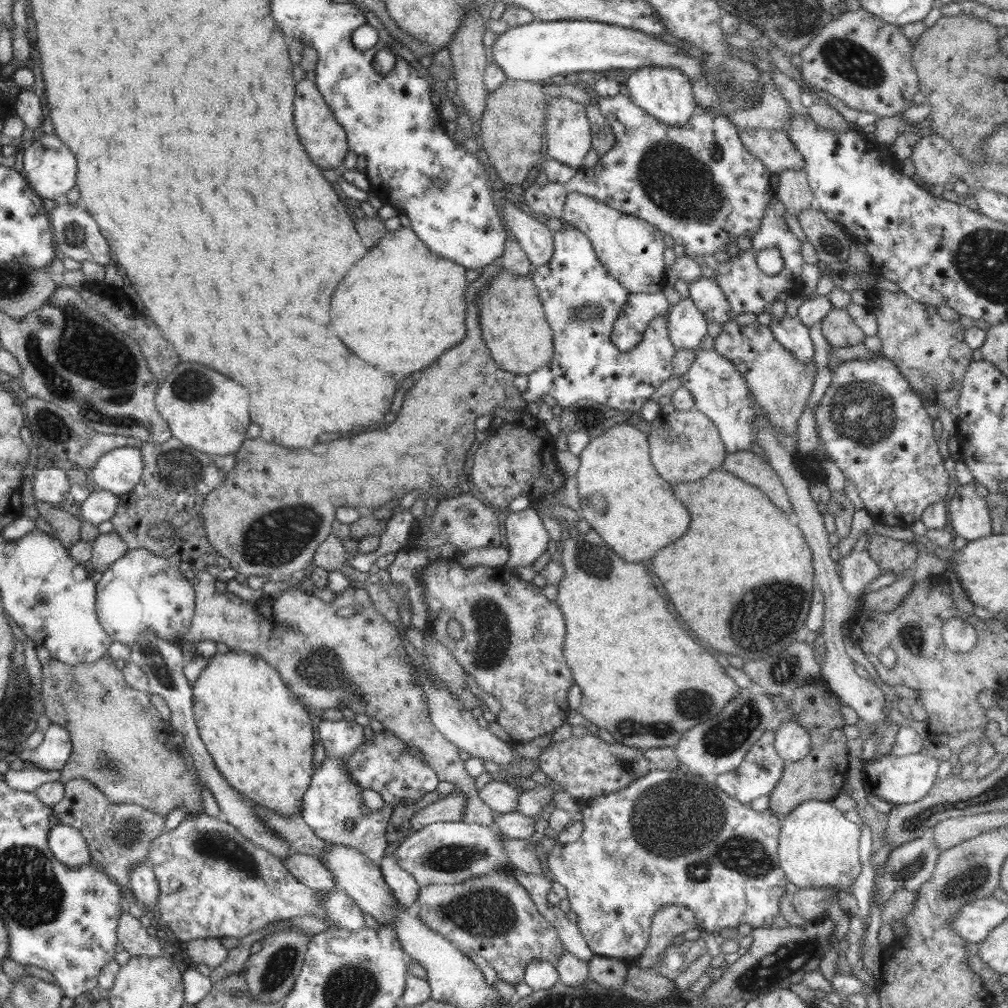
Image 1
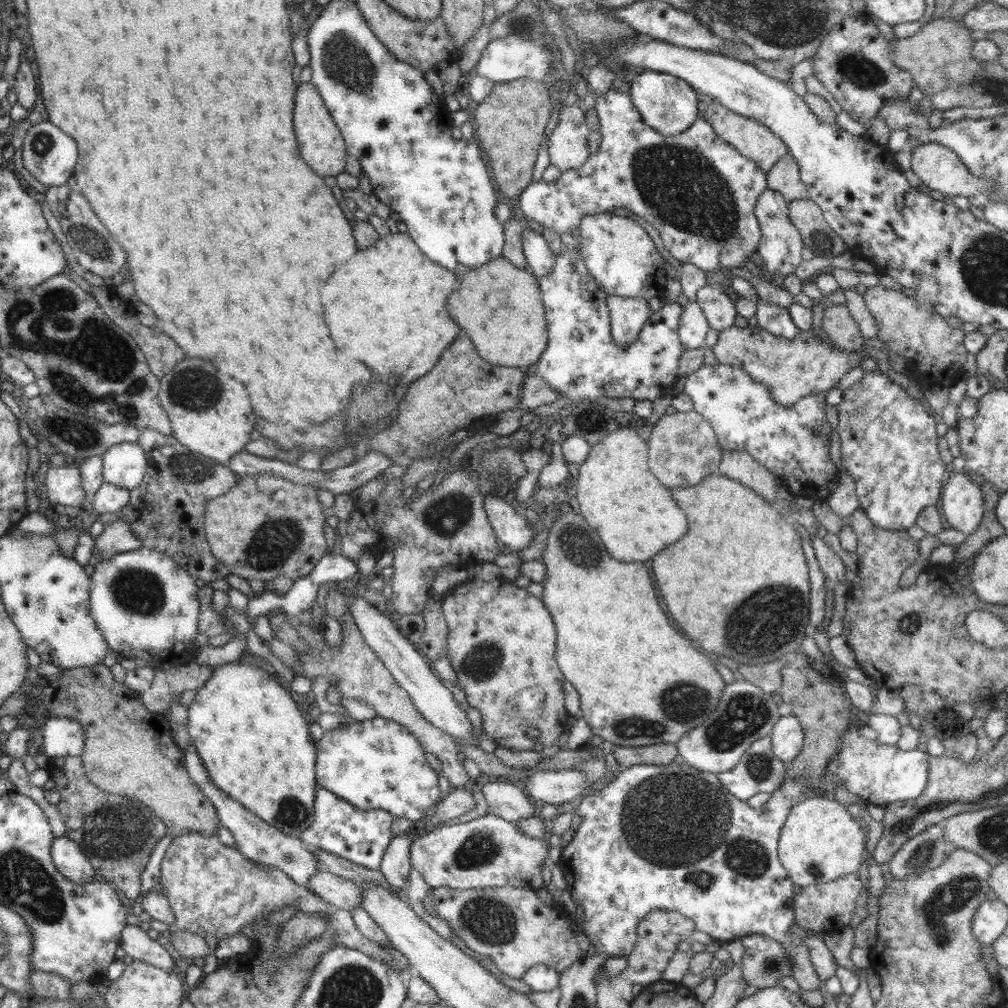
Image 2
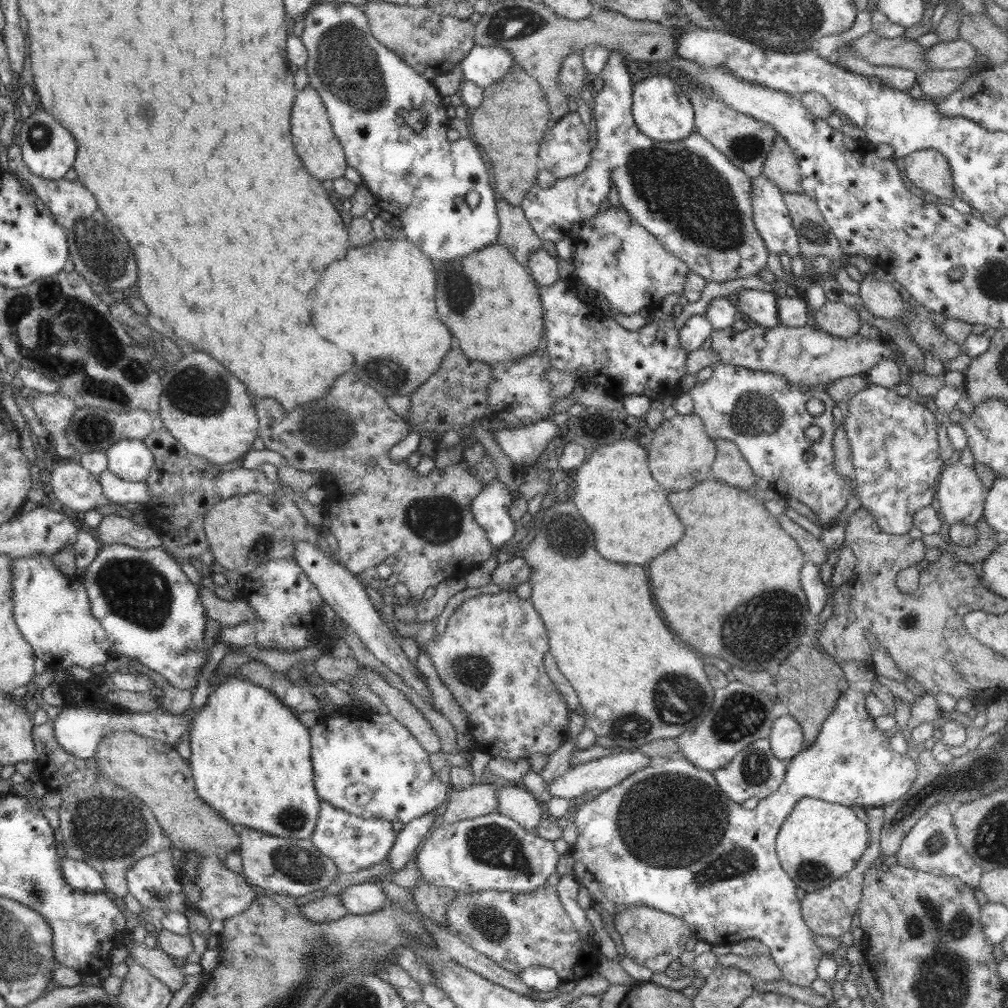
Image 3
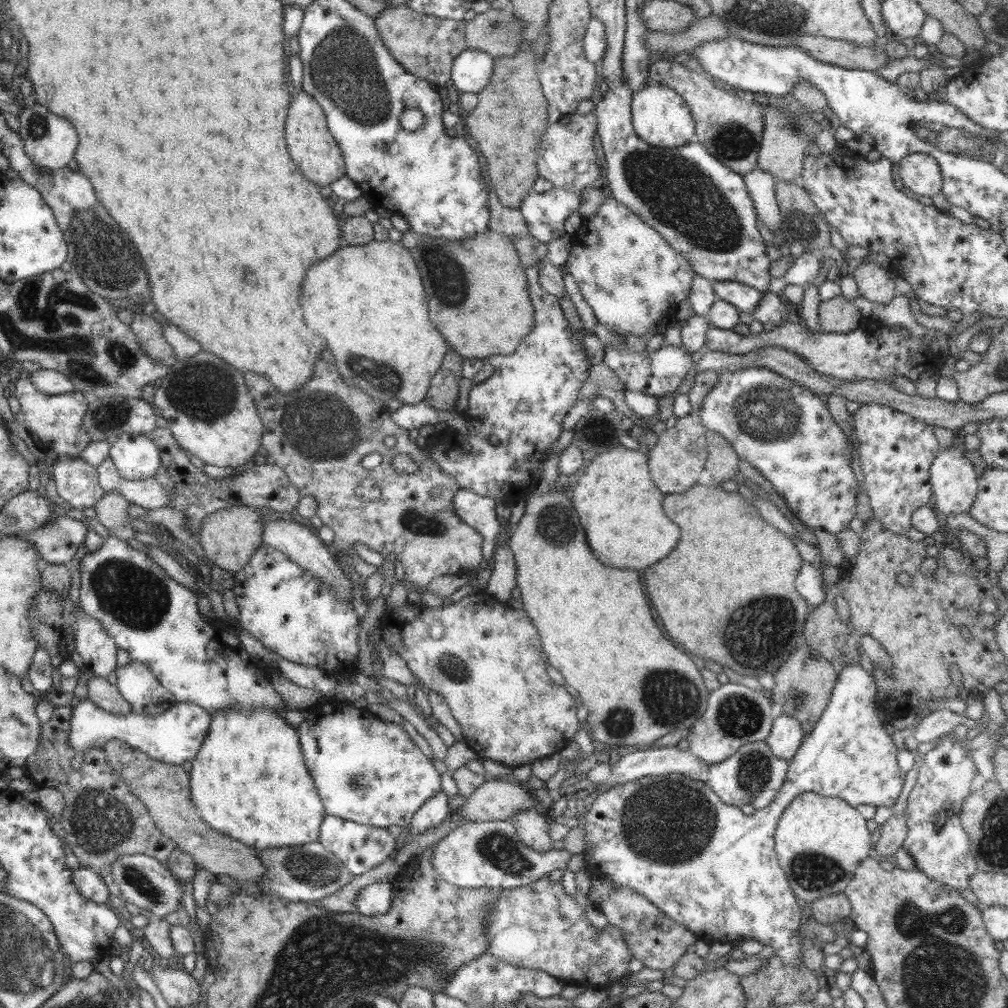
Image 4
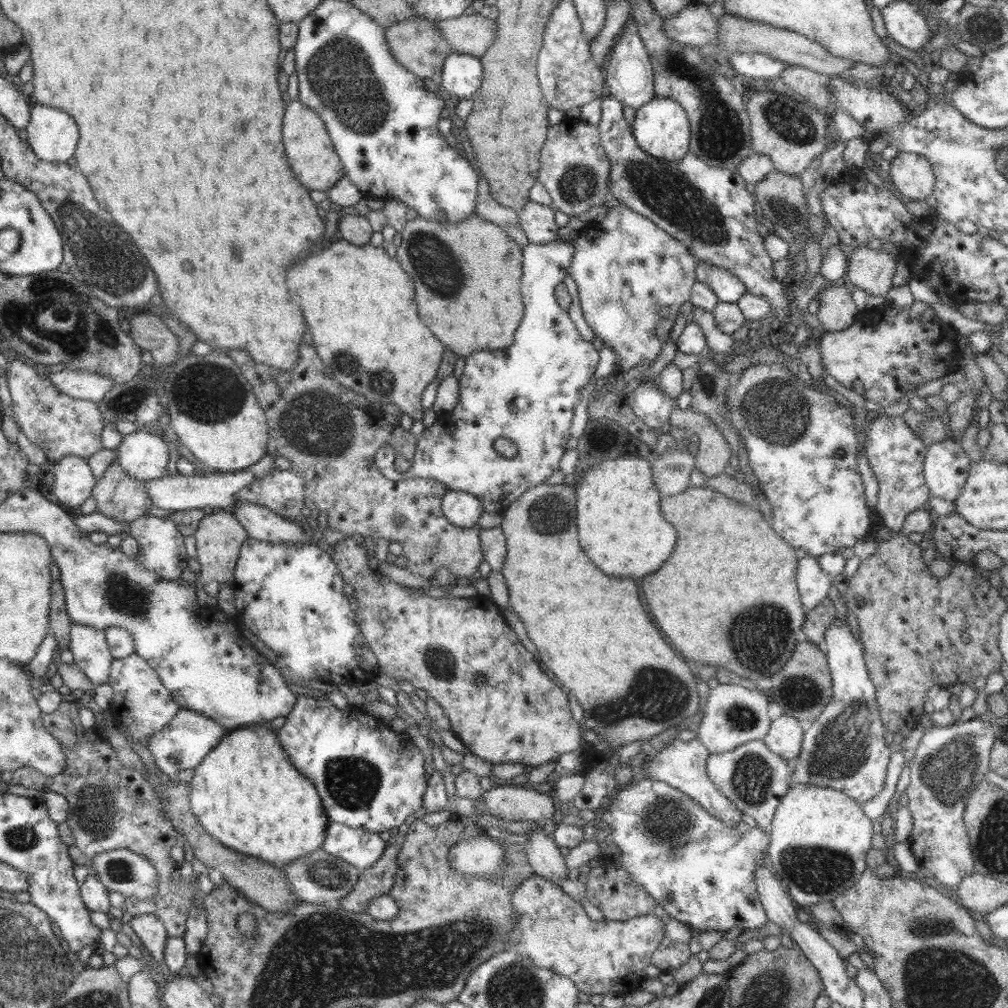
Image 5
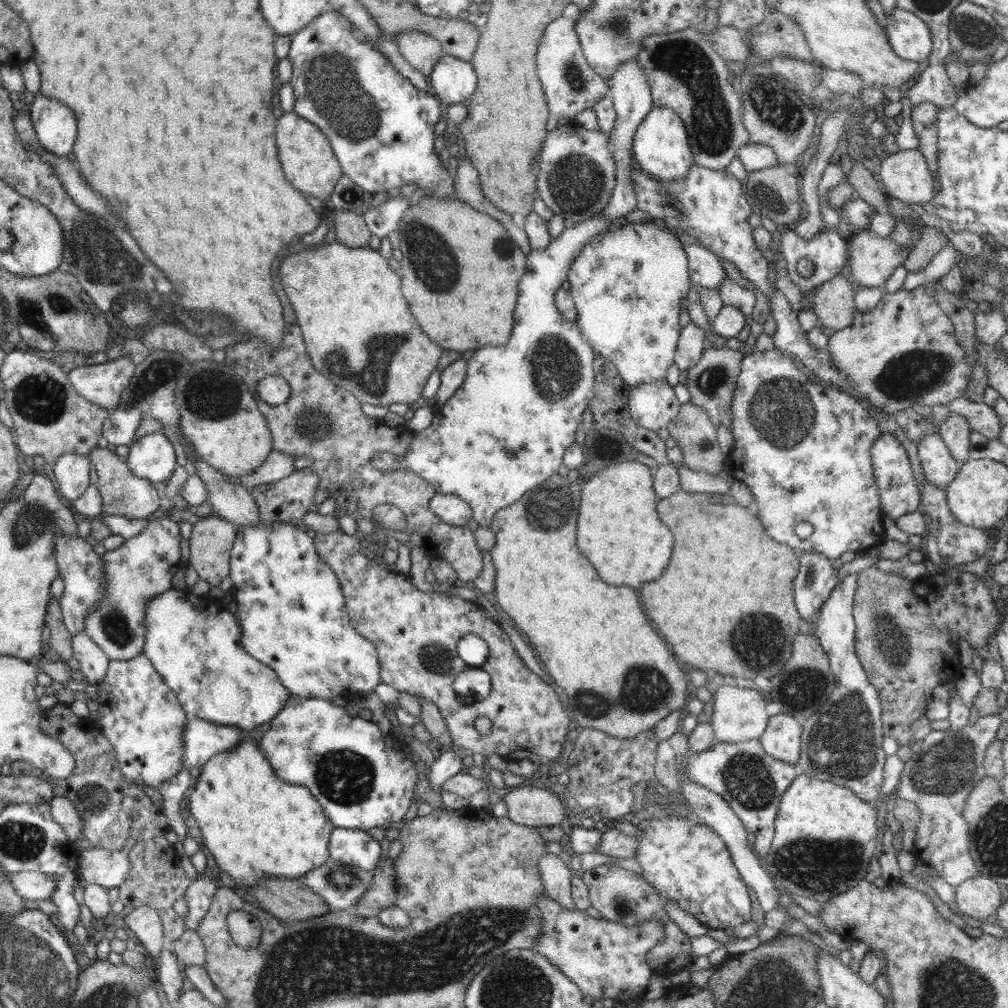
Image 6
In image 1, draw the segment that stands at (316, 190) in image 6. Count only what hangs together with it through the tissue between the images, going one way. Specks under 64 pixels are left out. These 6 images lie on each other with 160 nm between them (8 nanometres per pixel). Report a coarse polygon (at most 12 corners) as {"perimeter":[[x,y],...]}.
{"perimeter":[[314,82],[296,84],[294,124],[314,164],[338,170],[346,131]]}

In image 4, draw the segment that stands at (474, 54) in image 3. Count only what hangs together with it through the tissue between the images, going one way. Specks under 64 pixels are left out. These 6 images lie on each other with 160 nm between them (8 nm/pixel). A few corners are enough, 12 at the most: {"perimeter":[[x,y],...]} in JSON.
{"perimeter":[[467,48],[452,63],[451,84],[479,93],[493,73],[488,52]]}

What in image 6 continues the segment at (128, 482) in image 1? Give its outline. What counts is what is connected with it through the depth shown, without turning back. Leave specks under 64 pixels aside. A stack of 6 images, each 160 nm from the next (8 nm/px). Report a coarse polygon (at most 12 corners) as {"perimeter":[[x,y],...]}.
{"perimeter":[[159,432],[133,441],[124,460],[134,476],[168,480],[175,448]]}

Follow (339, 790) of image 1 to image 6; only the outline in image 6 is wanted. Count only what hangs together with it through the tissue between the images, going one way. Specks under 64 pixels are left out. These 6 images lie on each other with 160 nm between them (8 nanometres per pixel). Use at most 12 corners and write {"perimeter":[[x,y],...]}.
{"perimeter":[[334,827],[333,860],[374,871],[386,842]]}

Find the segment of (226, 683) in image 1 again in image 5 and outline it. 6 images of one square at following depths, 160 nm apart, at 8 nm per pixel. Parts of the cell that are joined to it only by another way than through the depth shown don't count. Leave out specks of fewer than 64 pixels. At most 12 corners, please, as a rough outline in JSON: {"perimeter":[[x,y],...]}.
{"perimeter":[[266,723],[188,783],[203,829],[282,867],[323,848],[313,782]]}

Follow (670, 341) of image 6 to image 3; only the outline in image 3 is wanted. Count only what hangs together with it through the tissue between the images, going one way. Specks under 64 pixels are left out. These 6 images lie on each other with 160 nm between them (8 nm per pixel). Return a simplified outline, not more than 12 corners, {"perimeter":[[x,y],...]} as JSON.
{"perimeter":[[625,210],[571,234],[573,276],[638,314],[689,268]]}

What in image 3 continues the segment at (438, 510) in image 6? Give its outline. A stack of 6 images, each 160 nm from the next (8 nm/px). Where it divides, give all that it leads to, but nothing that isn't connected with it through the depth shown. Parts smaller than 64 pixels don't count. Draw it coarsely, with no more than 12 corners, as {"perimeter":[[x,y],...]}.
{"perimeter":[[495,478],[471,500],[491,545],[514,536],[512,493]]}

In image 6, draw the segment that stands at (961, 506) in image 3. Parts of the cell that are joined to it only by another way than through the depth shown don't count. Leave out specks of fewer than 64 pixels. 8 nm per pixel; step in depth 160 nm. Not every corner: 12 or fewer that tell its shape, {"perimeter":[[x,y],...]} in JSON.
{"perimeter":[[938,432],[917,449],[925,478],[945,490],[964,462],[952,458]]}

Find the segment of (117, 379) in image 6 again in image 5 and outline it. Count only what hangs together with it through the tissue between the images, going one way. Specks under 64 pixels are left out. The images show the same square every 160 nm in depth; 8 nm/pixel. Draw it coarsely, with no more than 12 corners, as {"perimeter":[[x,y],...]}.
{"perimeter":[[65,368],[48,376],[64,394],[98,402],[110,377]]}

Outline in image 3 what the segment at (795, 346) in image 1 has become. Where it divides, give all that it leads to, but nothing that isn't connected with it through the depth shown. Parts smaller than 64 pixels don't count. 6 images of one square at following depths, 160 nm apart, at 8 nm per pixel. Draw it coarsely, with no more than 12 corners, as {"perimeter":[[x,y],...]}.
{"perimeter":[[744,289],[733,301],[758,325],[779,324],[777,292]]}

